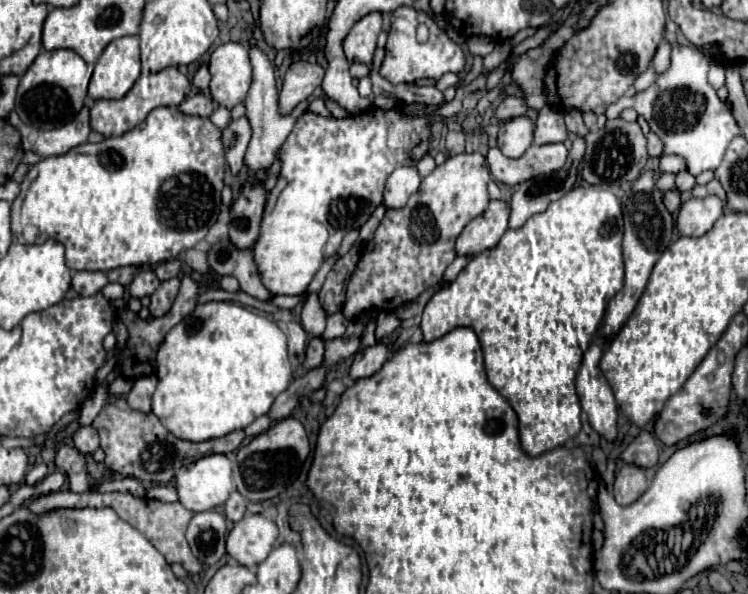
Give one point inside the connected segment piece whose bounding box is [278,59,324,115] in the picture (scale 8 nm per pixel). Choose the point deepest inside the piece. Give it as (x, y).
(302, 78)

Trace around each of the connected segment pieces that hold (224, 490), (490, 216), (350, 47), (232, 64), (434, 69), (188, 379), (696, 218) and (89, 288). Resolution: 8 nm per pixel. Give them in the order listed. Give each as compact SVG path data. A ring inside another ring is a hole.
M226 455L202 457L176 473L180 503L192 511L208 511L224 505L232 493L232 465Z
M490 201L488 209L476 217L456 239L456 255L476 257L498 245L508 229L508 205L504 201Z
M370 13L362 17L348 37L344 39L344 53L350 63L364 63L372 65L374 59L374 49L376 49L376 39L378 33L382 31L383 18L380 13Z
M238 43L216 47L210 57L210 73L210 93L218 105L232 109L242 103L252 81L248 49Z
M400 7L392 13L392 27L386 43L386 57L380 67L380 75L388 79L392 85L412 83L418 79L440 79L444 73L462 73L464 71L464 53L462 49L448 39L448 35L430 19L424 11L416 11L412 7ZM418 23L426 23L430 29L430 39L420 45L416 41Z
M210 301L210 303L200 303L196 305L196 309L184 319L180 321L164 339L160 351L158 351L158 369L156 369L156 375L158 375L158 385L156 385L156 391L154 391L154 397L152 397L152 413L160 419L160 423L172 433L176 435L178 439L186 439L186 441L208 441L208 439L216 439L216 437L224 437L236 429L244 429L246 425L250 425L254 419L258 419L260 415L266 415L270 405L274 403L274 399L290 385L292 381L292 369L290 369L290 361L288 361L288 349L286 349L286 339L284 339L284 333L280 331L278 327L278 320L285 320L286 310L279 309L275 313L266 313L267 317L263 317L262 311L245 307L244 305L235 301Z
M708 195L704 199L688 199L680 207L676 227L680 235L700 237L712 229L712 225L722 215L722 211L724 203L716 195Z
M76 271L72 277L72 287L80 295L96 295L106 283L108 277L102 271Z

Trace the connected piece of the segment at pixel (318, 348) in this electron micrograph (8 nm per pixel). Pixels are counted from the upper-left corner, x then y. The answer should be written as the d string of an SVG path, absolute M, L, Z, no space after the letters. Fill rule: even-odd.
M314 337L314 339L308 343L304 367L306 367L306 369L318 367L318 365L322 363L322 355L324 355L324 339L322 339L322 337Z

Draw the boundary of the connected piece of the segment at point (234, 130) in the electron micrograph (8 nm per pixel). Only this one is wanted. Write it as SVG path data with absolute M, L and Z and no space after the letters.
M246 116L240 119L232 119L222 129L222 145L224 145L224 157L232 171L232 175L238 175L238 171L244 165L244 153L248 147L248 141L252 137L252 129Z

